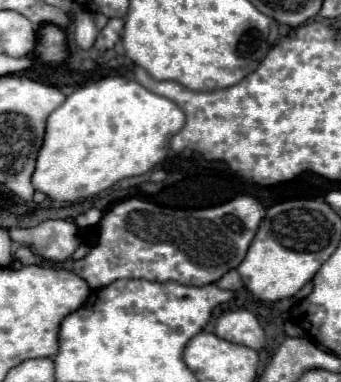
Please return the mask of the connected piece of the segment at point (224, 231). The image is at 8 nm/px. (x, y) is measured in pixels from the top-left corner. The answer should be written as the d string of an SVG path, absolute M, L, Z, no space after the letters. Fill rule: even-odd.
M250 195L234 197L216 207L208 209L170 209L160 207L142 199L125 199L115 203L104 213L100 221L98 245L80 261L74 263L74 273L80 275L90 289L100 289L116 279L148 279L148 281L178 281L184 285L208 285L216 283L222 275L236 269L258 231L264 217L264 207Z

